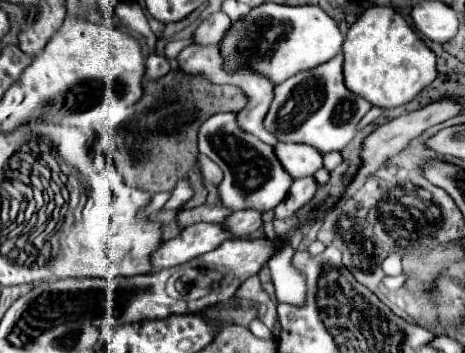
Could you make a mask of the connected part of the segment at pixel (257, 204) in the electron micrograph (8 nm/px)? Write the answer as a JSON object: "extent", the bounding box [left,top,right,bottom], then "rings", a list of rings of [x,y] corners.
{"extent":[199,113,293,213],"rings":[[[217,113],[209,117],[199,129],[199,153],[211,157],[225,173],[225,179],[217,187],[221,203],[231,211],[255,209],[259,213],[267,213],[275,209],[287,195],[293,179],[287,177],[283,165],[273,153],[273,147],[261,143],[257,137],[243,133],[235,125],[235,113]]]}

